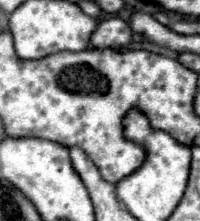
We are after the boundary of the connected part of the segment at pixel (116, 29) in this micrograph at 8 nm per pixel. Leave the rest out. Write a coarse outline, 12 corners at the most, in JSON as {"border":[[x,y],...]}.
{"border":[[118,16],[98,22],[92,44],[100,50],[132,44],[132,28]]}

